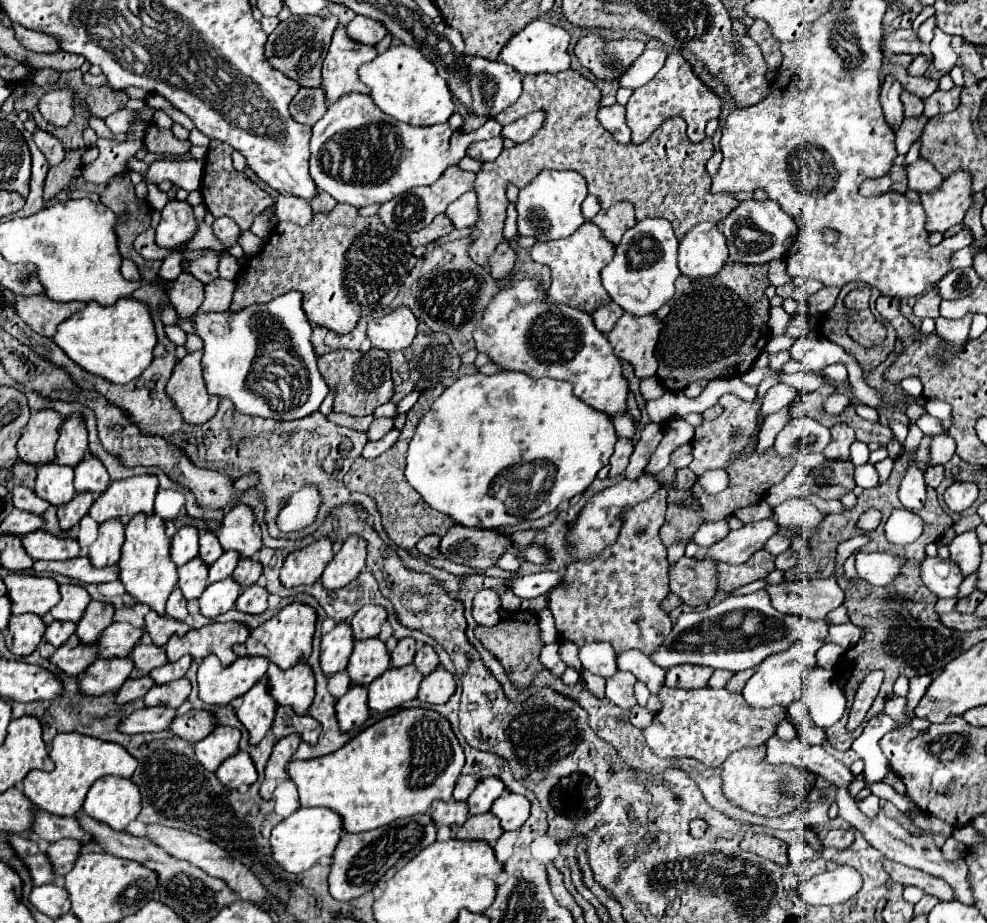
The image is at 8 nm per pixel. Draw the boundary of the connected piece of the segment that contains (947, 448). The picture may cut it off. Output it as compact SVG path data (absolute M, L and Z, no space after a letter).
M941 434L941 436L933 436L931 440L931 454L929 454L929 462L933 464L945 464L953 458L955 454L955 442L951 440L951 436Z

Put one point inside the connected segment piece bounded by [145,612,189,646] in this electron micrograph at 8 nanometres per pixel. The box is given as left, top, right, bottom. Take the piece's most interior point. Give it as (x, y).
(160, 629)

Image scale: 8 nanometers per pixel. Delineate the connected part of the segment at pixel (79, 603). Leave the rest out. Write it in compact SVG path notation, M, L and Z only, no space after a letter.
M63 584L59 586L61 590L61 600L51 608L53 620L69 620L69 622L79 622L81 614L85 612L85 606L91 602L89 592L83 586L75 584Z

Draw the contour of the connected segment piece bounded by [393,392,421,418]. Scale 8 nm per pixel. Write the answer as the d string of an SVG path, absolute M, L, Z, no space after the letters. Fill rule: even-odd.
M409 392L409 394L407 394L407 396L405 396L405 398L403 398L403 400L397 404L397 412L395 412L395 416L393 416L393 418L397 418L399 414L409 412L409 408L411 408L411 406L417 402L419 394L421 394L421 392Z

